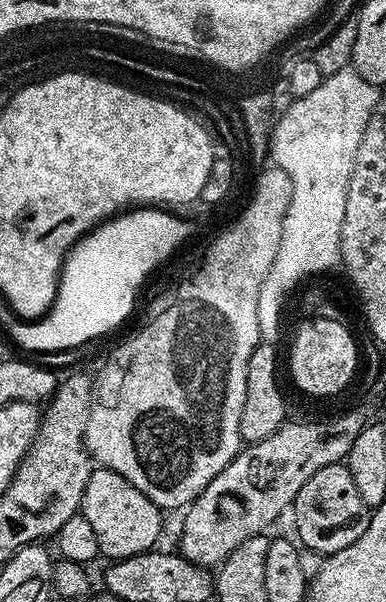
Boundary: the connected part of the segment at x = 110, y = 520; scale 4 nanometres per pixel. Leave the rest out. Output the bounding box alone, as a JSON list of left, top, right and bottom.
[81,466,164,561]

